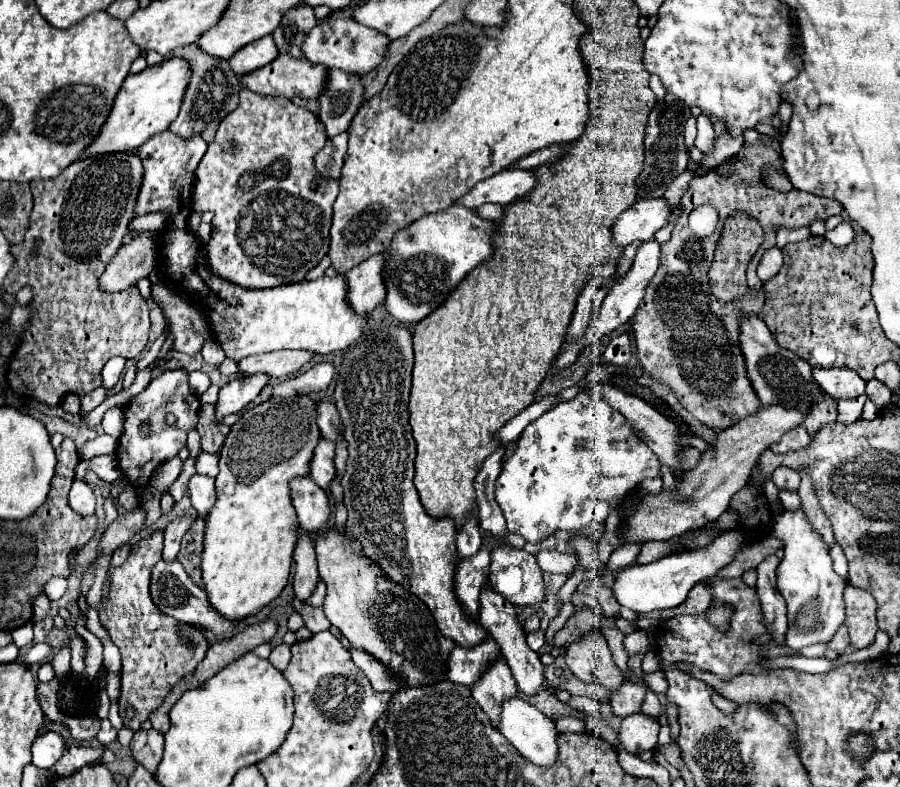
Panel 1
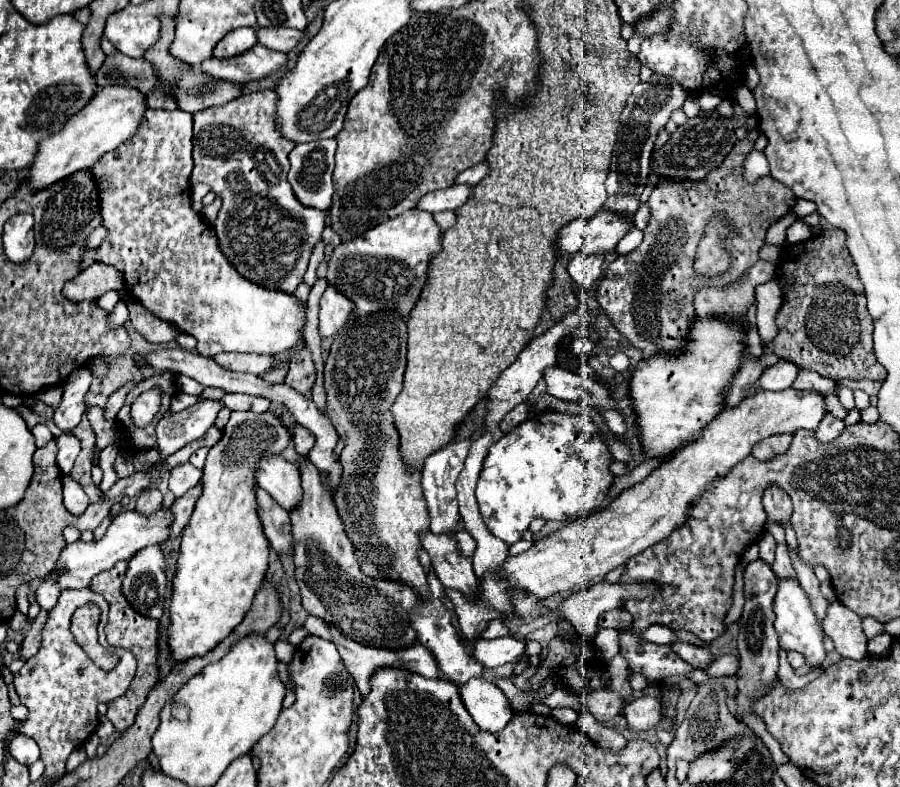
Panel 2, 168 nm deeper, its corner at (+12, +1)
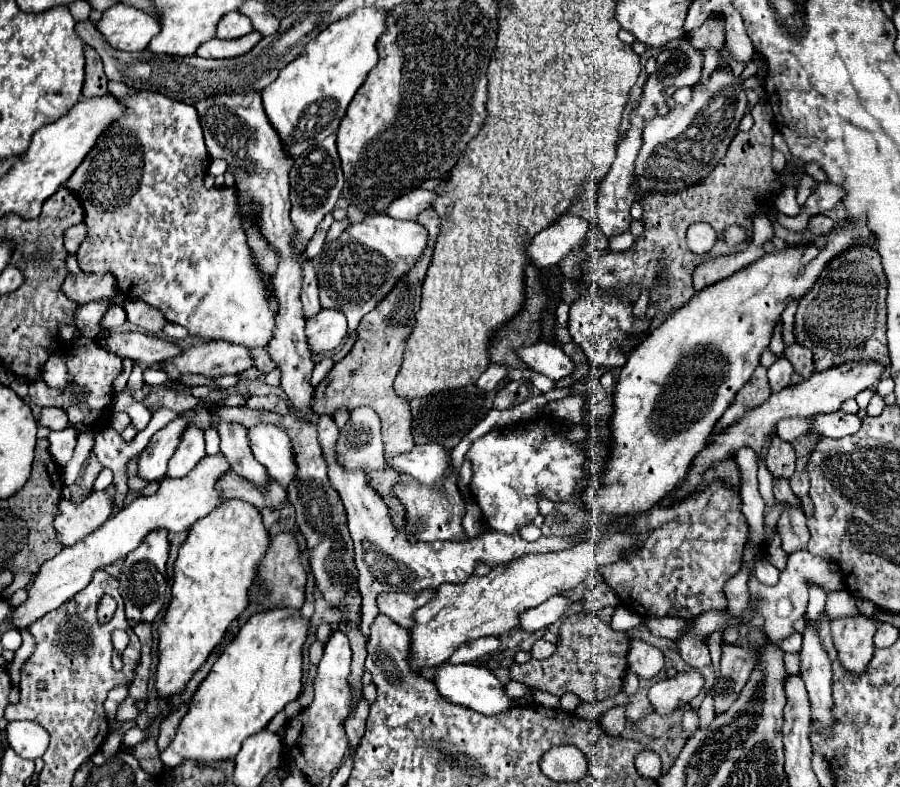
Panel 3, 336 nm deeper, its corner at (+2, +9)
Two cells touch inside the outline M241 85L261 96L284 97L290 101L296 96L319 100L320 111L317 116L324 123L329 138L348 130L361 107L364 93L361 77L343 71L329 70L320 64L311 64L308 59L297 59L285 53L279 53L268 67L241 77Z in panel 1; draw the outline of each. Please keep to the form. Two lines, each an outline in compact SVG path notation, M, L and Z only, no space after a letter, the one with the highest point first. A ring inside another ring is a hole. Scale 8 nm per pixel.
M279 53L274 62L259 71L251 72L251 75L241 77L242 87L252 90L261 96L284 97L292 101L292 98L311 98L319 100L320 95L326 90L328 84L329 69L320 64L311 64L308 59L297 59L285 53Z
M329 70L328 84L320 95L317 115L324 123L329 138L348 130L361 107L363 93L361 77Z

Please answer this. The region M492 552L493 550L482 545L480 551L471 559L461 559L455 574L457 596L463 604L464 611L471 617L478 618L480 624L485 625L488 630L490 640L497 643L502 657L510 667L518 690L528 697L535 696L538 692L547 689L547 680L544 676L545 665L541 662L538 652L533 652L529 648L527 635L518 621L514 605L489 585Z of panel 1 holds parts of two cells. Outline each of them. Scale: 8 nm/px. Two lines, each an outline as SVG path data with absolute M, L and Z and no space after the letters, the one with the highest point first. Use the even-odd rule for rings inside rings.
M483 546L471 559L461 559L456 568L457 596L464 611L473 618L479 617L481 595L489 585L491 555L493 550Z
M487 585L481 595L478 621L480 621L480 624L485 625L490 640L495 641L500 648L502 657L510 667L518 690L528 697L535 696L538 692L547 689L547 680L544 676L545 665L541 662L538 652L533 652L529 648L527 635L518 621L517 612L514 610L514 605L511 602L494 591L490 585Z

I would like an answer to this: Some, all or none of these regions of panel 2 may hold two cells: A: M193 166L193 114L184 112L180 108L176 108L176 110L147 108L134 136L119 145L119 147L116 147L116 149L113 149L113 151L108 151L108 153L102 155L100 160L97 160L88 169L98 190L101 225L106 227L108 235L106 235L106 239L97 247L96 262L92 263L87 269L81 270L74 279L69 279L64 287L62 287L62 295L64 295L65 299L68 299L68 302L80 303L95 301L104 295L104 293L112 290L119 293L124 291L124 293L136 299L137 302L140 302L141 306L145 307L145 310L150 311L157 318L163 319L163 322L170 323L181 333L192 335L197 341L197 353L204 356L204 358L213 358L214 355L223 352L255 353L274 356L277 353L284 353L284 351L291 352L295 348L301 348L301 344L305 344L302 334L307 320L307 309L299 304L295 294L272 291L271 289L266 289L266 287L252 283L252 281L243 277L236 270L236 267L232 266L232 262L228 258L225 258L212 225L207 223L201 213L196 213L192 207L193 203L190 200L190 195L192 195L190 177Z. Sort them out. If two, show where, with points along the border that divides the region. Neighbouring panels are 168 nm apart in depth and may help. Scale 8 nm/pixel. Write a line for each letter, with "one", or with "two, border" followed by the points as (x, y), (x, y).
A: two, border (96, 262), (104, 262), (114, 266), (120, 272), (124, 279), (123, 290)

